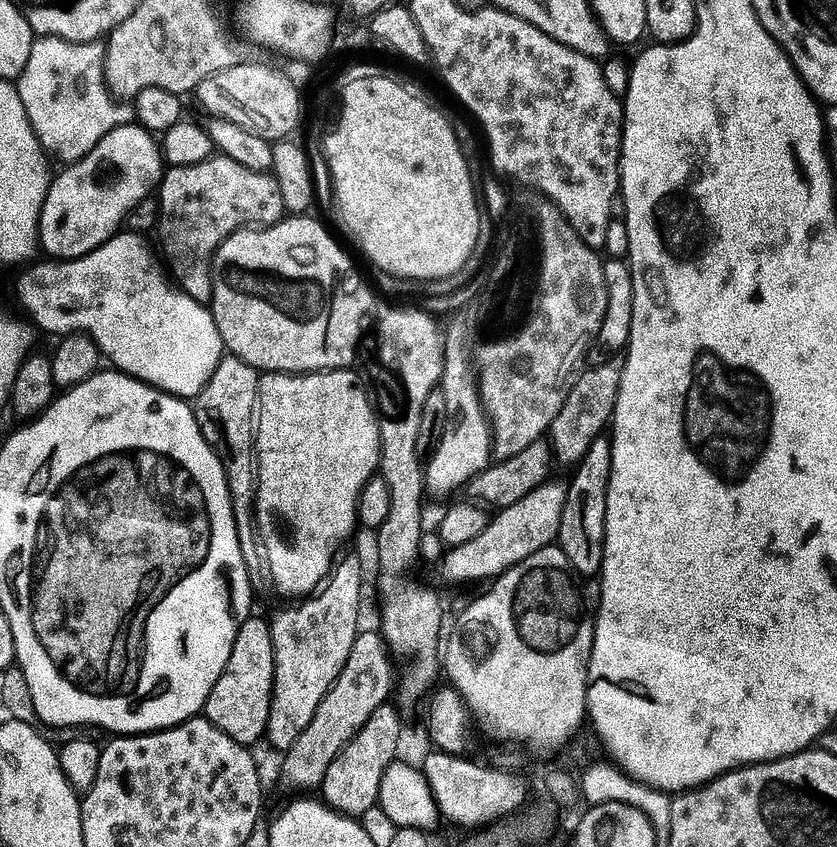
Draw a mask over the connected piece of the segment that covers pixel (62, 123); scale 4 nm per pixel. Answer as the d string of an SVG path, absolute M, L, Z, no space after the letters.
M49 36L37 39L30 50L30 62L26 62L26 70L20 75L18 87L22 106L26 106L26 114L34 126L34 134L38 134L41 146L49 157L64 160L65 165L75 164L86 158L106 134L122 124L133 123L136 119L133 105L128 102L118 103L117 97L108 89L108 79L104 77L104 58L106 48L103 43L75 44Z

